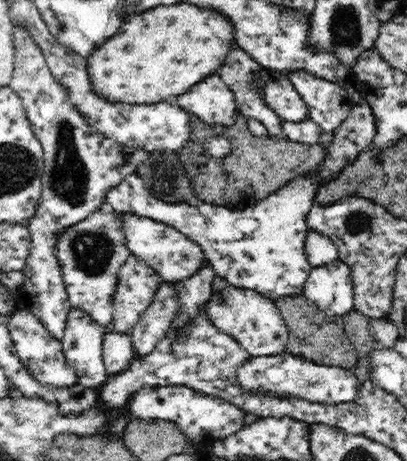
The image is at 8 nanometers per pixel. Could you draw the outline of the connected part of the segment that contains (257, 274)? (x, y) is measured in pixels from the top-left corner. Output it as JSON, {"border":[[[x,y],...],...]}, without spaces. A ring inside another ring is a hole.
{"border":[[[365,99],[362,104],[353,104],[349,117],[333,133],[325,164],[319,172],[311,176],[299,175],[286,187],[269,194],[256,205],[233,210],[202,202],[175,204],[161,201],[160,198],[153,198],[144,179],[133,173],[107,195],[105,208],[118,215],[141,215],[180,231],[202,247],[204,257],[211,261],[214,273],[230,286],[255,290],[272,300],[300,295],[313,269],[304,250],[306,233],[311,231],[305,218],[317,203],[319,187],[333,181],[343,171],[343,167],[349,167],[351,161],[359,157],[359,153],[372,147],[375,135],[376,119]]]}

